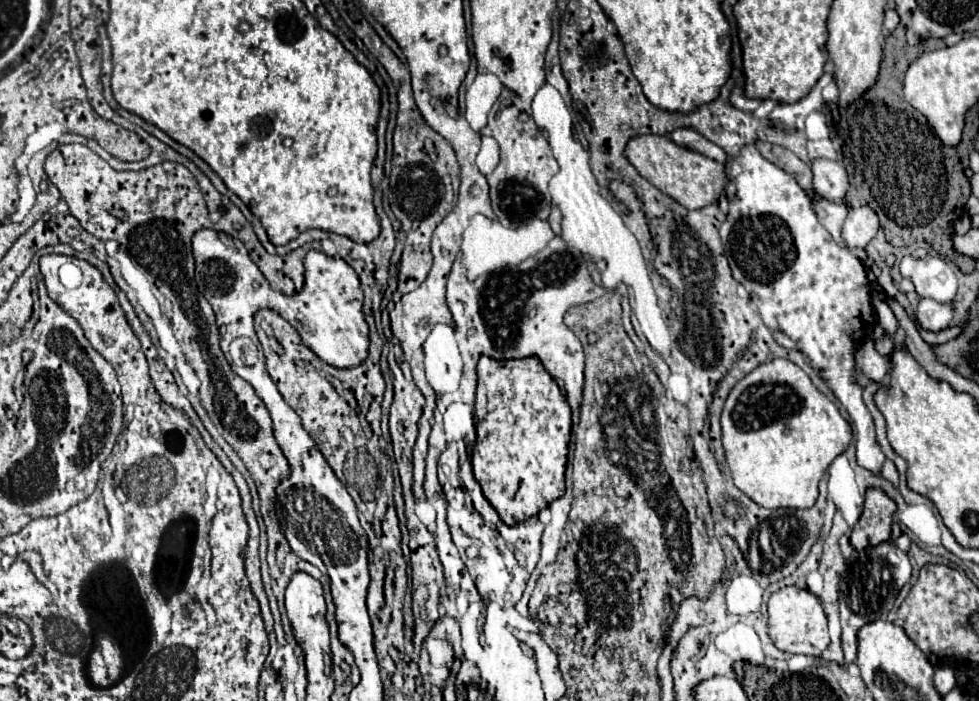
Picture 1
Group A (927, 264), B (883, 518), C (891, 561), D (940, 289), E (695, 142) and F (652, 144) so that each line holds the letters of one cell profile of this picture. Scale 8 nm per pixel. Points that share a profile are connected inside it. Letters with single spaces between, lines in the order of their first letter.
A D
B
C
E
F

